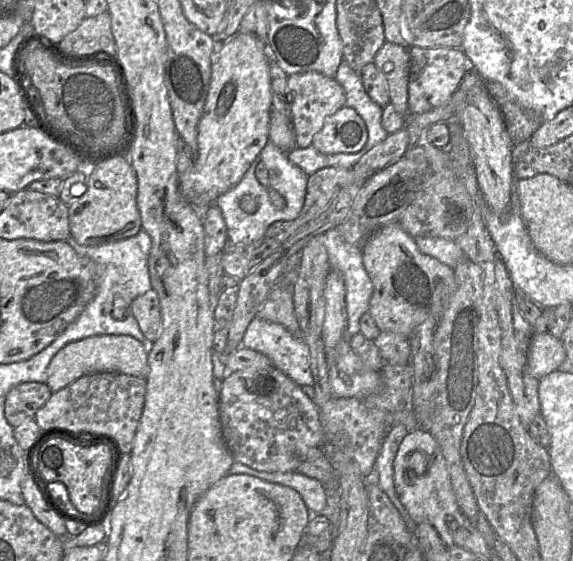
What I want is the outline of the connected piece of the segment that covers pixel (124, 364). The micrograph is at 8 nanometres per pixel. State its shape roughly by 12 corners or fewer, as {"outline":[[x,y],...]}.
{"outline":[[128,335],[68,343],[51,359],[57,392],[78,378],[119,372],[146,379],[148,344]]}

